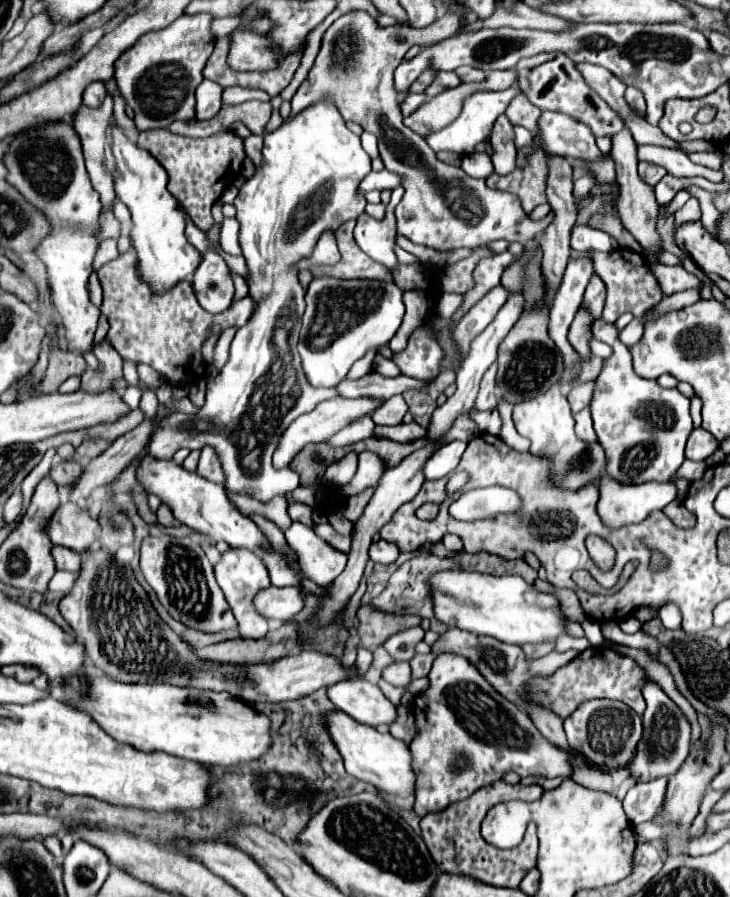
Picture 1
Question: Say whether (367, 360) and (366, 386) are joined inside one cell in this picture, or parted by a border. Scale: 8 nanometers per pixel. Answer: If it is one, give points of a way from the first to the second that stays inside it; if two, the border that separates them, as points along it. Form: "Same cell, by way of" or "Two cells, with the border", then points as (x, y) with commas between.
Two cells, with the border (346, 378), (361, 379), (361, 377), (368, 375), (372, 371)

